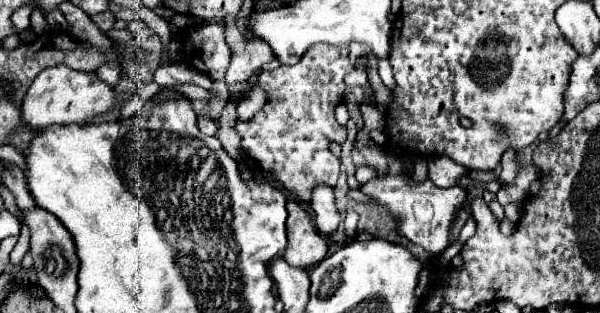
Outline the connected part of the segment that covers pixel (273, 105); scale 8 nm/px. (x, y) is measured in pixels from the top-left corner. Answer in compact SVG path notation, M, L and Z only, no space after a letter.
M315 45L295 65L261 71L257 85L267 95L265 107L249 121L235 121L235 129L241 135L241 149L257 161L263 175L307 205L317 185L337 185L339 159L329 151L329 143L343 143L347 139L347 127L335 121L335 107L343 99L343 77L351 69L347 45Z

